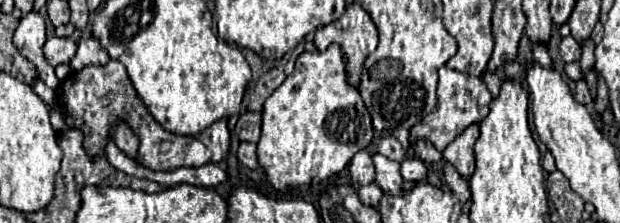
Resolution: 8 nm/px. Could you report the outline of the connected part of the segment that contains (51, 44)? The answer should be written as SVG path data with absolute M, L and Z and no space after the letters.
M50 38L44 44L44 56L48 64L58 66L58 64L68 64L78 50L78 44L72 38Z

